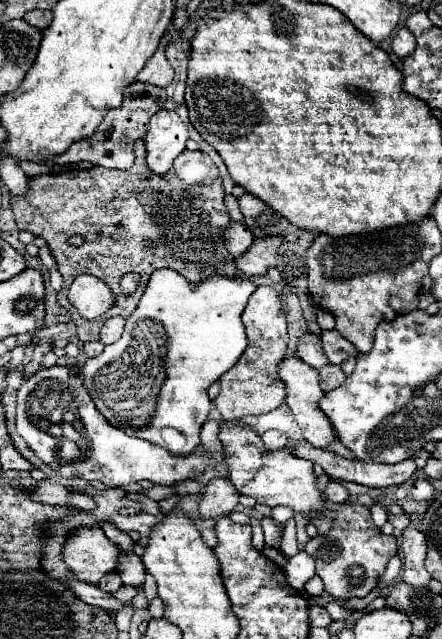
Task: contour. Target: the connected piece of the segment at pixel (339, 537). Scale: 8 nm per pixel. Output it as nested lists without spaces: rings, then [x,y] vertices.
[[[345,504],[337,512],[332,528],[325,536],[315,536],[307,542],[305,552],[317,564],[317,576],[325,584],[325,592],[337,600],[365,598],[383,576],[389,558],[397,552],[395,536],[385,536],[371,518],[371,512],[361,504]]]

